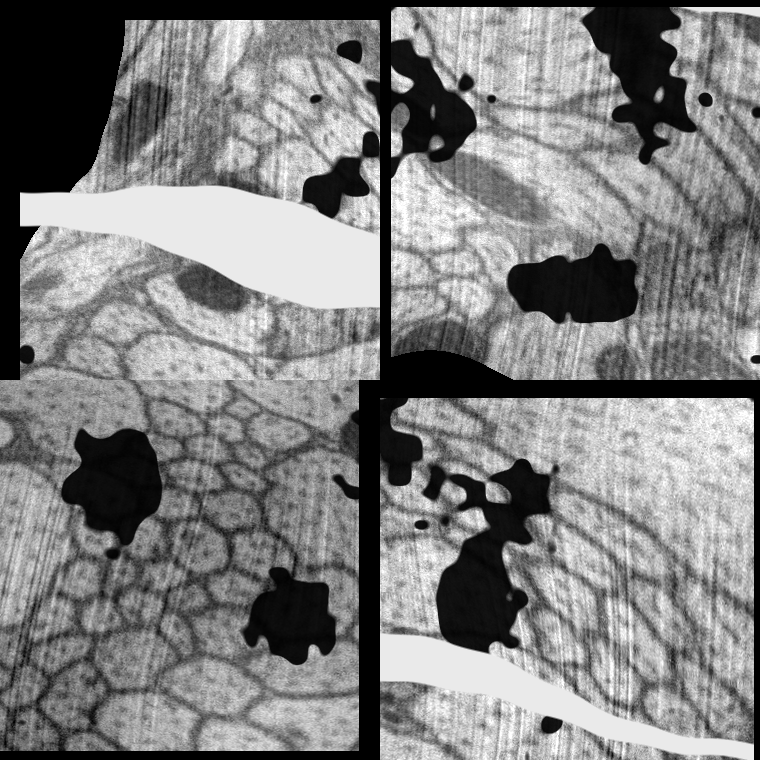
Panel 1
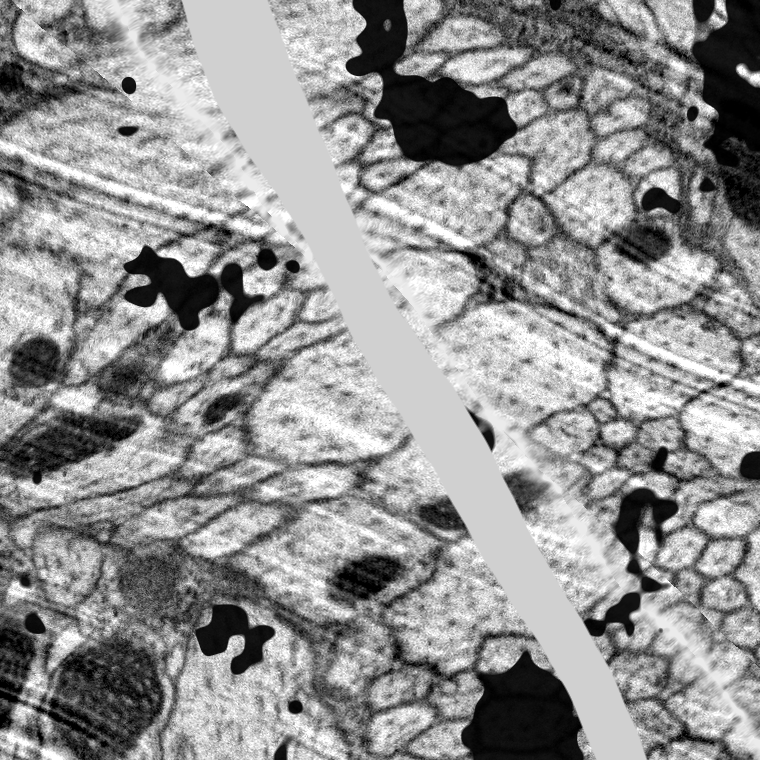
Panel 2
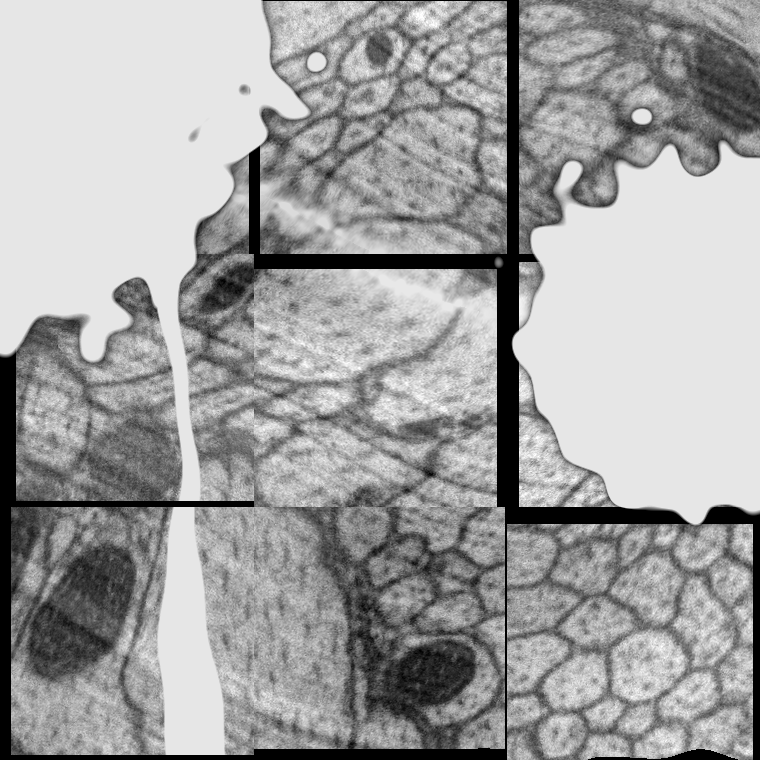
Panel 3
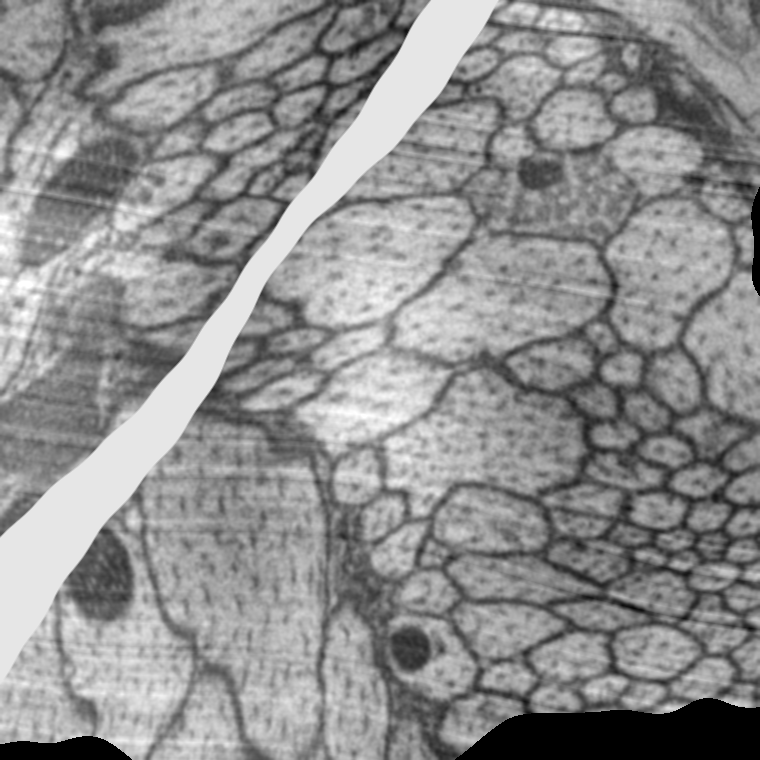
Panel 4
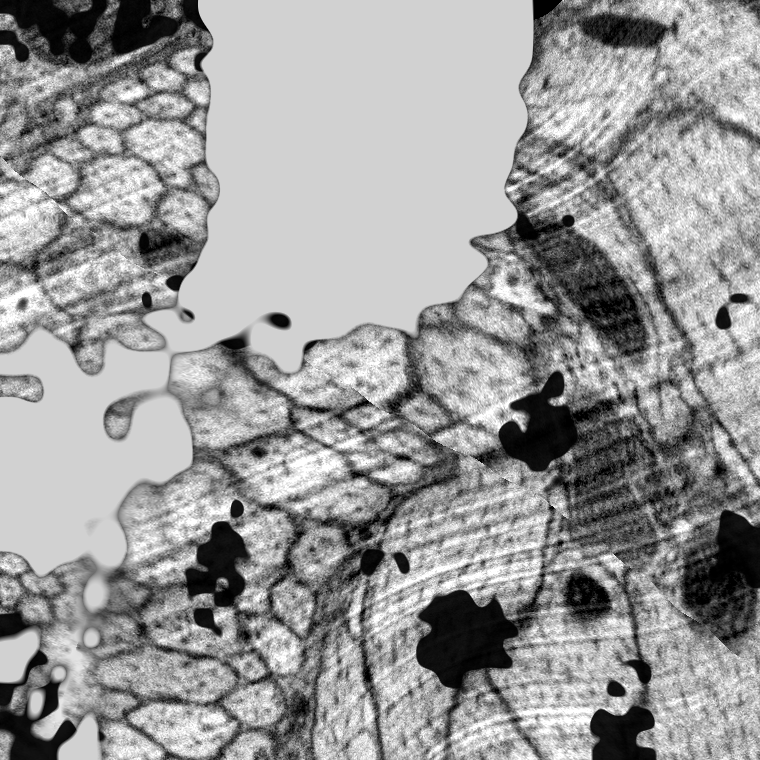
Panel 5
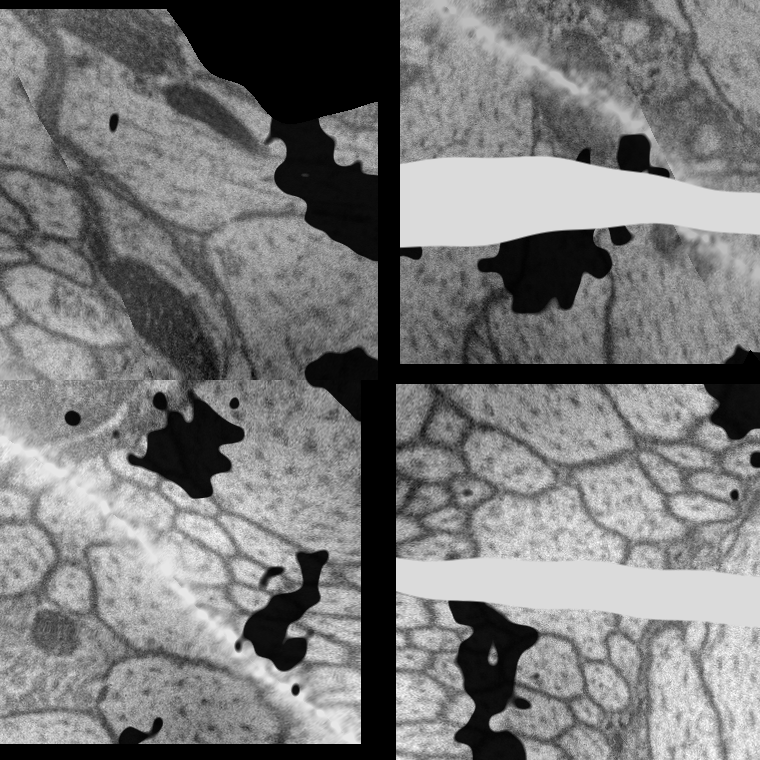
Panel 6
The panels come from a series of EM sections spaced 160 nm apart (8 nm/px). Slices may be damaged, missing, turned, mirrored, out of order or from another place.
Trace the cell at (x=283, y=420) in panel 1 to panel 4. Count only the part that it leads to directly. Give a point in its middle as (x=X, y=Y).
(x=552, y=367)

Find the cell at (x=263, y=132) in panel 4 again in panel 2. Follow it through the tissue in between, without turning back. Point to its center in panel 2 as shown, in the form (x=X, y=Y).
(x=255, y=284)

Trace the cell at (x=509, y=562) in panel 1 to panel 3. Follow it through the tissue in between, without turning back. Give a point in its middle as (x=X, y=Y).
(x=353, y=134)

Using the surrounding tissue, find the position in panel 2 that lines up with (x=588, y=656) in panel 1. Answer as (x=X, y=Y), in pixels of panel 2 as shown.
(x=269, y=322)

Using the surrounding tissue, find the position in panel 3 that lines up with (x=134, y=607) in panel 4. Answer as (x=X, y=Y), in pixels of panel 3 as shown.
(x=115, y=610)

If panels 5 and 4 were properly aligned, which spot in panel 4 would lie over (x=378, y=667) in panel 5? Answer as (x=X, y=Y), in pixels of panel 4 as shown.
(x=310, y=587)

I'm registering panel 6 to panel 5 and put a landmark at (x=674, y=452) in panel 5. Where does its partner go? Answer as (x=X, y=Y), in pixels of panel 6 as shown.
(x=679, y=125)

